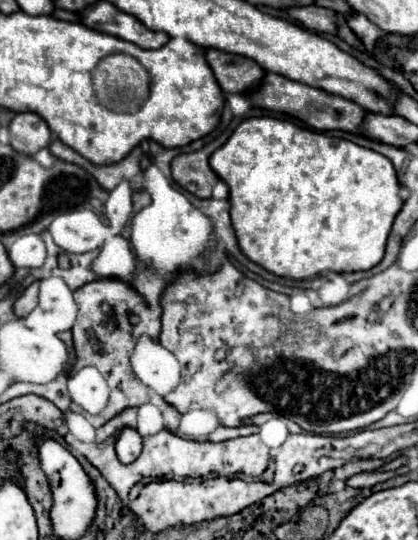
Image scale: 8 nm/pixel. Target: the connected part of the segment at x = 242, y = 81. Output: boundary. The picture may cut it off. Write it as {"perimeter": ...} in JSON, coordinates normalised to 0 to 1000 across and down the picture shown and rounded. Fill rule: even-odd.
{"perimeter":[[[488,91],[488,109],[512,131],[512,143],[536,172],[579,176],[608,165],[632,143],[627,124],[584,102],[541,98],[526,91]]]}

